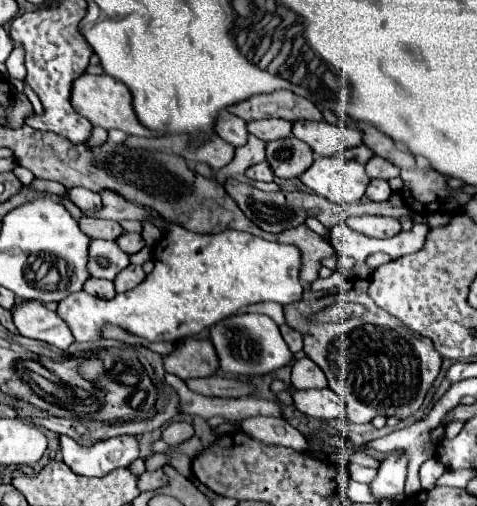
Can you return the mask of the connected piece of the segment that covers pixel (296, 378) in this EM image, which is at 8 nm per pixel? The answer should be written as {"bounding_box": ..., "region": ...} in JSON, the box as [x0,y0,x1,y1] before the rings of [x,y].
{"bounding_box":[291,358,327,390],"region":[[[301,358],[293,364],[293,372],[291,372],[291,384],[297,390],[307,390],[307,388],[327,388],[327,378],[321,372],[321,368],[317,368],[317,364],[313,364],[313,360],[309,358]]]}

